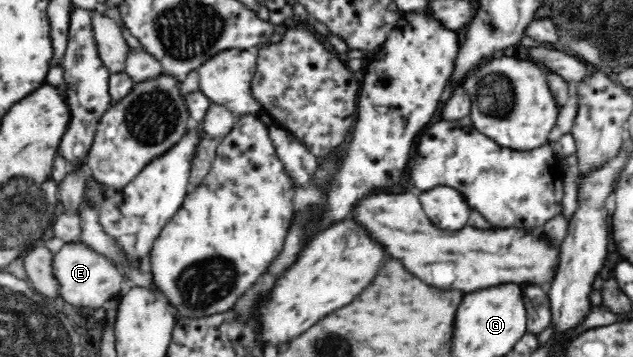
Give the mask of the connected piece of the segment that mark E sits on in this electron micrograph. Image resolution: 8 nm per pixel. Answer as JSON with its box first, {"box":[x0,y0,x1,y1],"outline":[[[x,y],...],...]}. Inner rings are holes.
{"box":[51,242,124,307],"outline":[[[77,242],[66,243],[52,255],[51,269],[57,284],[57,297],[77,307],[104,307],[111,296],[122,288],[124,282],[124,272],[120,271],[120,267],[116,267],[105,255],[96,254]]]}

